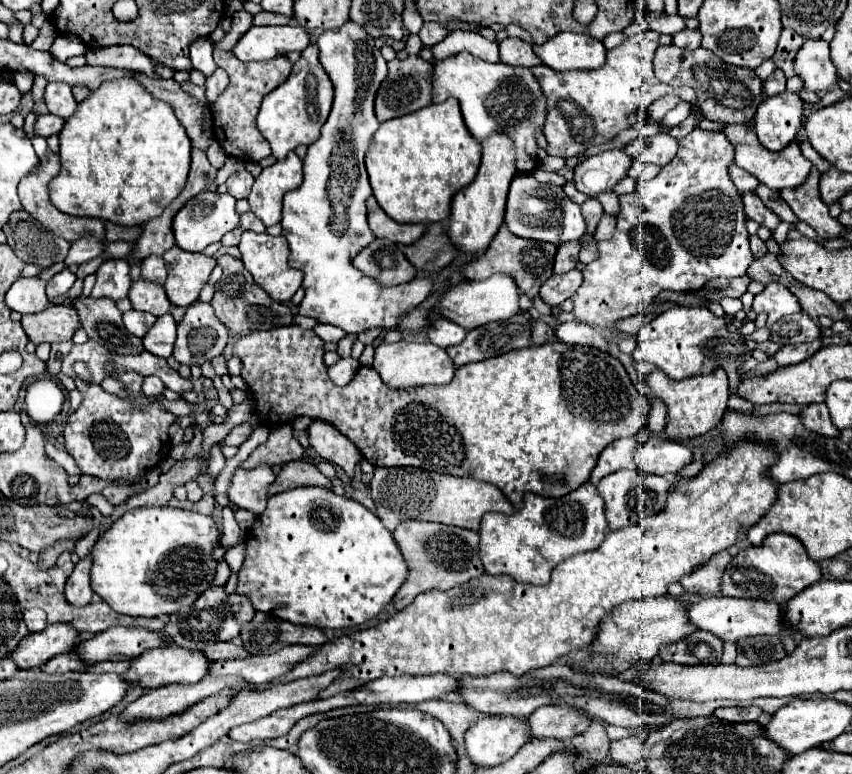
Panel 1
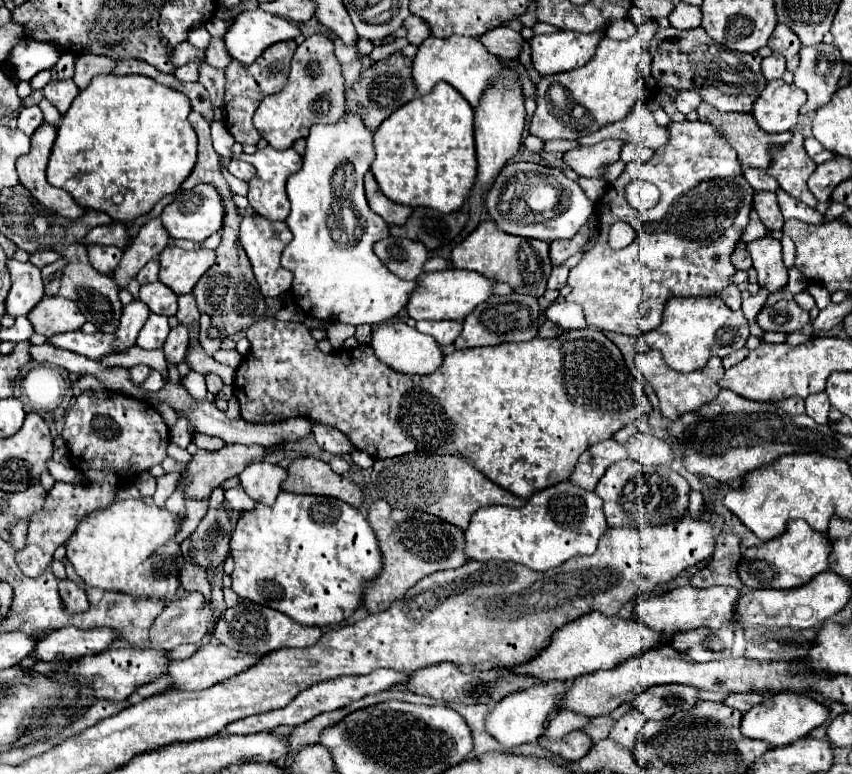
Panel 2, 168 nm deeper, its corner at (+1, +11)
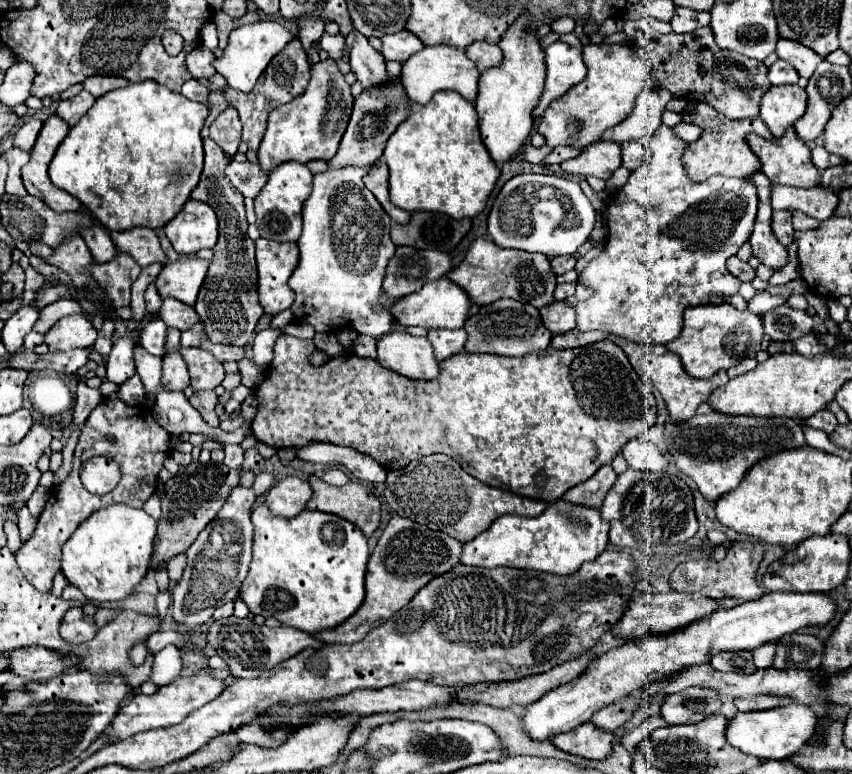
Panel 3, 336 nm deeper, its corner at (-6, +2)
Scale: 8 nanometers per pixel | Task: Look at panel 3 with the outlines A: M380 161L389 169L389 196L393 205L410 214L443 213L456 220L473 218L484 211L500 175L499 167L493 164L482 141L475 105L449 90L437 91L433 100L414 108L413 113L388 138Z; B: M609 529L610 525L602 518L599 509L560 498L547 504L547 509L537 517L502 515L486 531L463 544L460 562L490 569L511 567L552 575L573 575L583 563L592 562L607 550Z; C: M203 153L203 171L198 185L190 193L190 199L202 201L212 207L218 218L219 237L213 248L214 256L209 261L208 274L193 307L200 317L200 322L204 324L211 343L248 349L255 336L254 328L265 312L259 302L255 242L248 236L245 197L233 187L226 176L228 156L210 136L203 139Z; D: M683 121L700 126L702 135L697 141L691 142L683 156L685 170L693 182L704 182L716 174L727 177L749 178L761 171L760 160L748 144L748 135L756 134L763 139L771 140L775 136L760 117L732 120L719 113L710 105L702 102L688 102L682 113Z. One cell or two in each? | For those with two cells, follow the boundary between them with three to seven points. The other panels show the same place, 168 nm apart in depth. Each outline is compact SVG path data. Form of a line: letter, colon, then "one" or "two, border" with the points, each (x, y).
A: one
B: one
C: one
D: one

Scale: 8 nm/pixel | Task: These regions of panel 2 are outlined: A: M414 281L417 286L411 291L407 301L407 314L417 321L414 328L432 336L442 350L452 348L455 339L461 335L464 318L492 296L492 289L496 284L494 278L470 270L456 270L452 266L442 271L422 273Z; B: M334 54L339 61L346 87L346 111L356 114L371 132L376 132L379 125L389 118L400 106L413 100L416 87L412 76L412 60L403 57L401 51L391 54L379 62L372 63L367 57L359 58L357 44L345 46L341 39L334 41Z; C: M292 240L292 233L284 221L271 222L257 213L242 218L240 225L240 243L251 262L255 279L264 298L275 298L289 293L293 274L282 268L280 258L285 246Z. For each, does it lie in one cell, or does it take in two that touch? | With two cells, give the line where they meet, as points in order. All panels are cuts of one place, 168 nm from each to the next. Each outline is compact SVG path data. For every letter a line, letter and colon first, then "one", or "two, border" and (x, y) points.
A: two, border (417, 321), (423, 319), (454, 319), (462, 321)
B: two, border (372, 63), (359, 77), (346, 89)
C: one

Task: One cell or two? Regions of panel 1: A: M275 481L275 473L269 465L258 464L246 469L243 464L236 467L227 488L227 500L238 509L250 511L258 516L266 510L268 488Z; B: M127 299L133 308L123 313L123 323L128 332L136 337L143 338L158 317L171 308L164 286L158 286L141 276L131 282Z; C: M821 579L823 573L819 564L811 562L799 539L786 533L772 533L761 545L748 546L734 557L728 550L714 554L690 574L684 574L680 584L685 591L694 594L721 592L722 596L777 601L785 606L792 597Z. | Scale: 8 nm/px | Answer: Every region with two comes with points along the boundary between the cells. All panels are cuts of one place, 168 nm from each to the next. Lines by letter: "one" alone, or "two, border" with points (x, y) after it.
A: one
B: two, border (133, 308), (148, 310), (157, 317)
C: two, border (733, 557), (727, 563), (721, 575), (721, 591)

